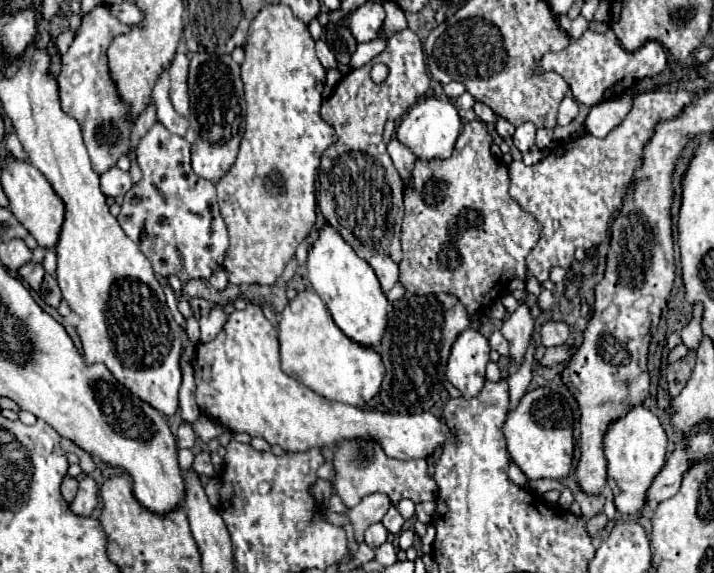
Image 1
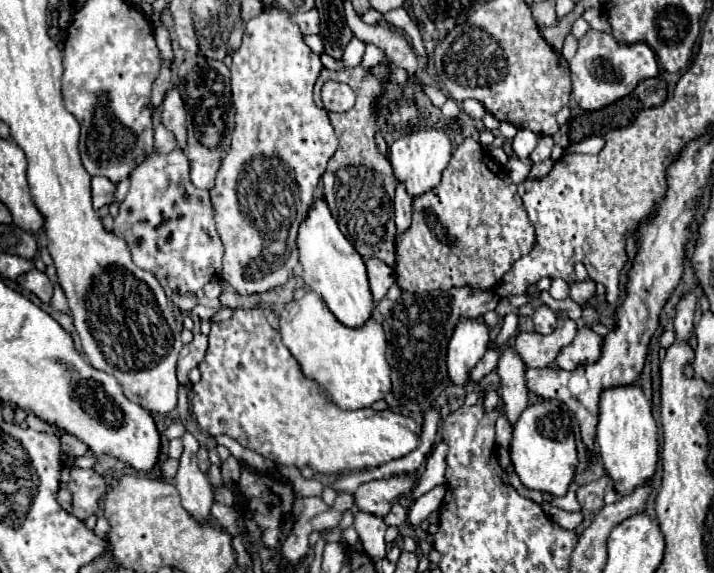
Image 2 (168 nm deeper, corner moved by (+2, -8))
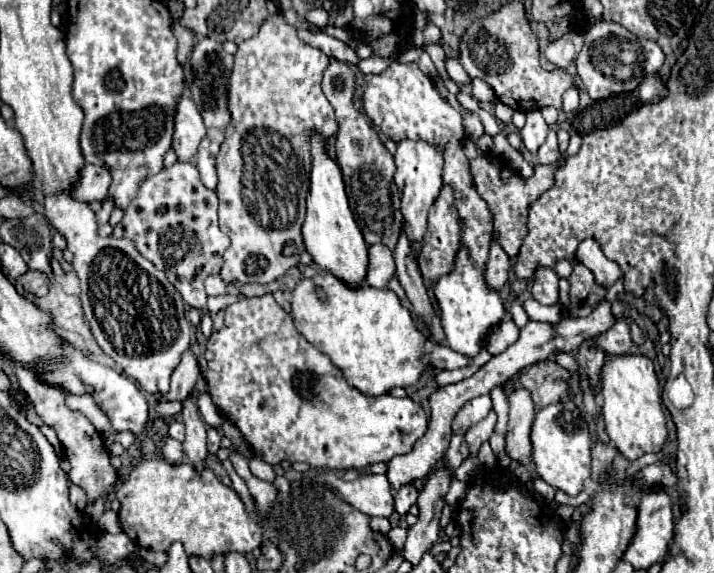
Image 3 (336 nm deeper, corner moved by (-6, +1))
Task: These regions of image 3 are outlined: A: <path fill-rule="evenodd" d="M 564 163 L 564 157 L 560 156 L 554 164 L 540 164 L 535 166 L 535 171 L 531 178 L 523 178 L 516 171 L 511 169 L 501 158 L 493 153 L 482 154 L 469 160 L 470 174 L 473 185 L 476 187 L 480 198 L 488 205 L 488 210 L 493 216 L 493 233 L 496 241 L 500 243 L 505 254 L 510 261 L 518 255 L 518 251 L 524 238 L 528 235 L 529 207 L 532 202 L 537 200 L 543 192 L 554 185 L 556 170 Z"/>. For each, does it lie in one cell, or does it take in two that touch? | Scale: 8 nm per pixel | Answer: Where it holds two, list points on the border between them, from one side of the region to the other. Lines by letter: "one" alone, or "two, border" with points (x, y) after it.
A: one

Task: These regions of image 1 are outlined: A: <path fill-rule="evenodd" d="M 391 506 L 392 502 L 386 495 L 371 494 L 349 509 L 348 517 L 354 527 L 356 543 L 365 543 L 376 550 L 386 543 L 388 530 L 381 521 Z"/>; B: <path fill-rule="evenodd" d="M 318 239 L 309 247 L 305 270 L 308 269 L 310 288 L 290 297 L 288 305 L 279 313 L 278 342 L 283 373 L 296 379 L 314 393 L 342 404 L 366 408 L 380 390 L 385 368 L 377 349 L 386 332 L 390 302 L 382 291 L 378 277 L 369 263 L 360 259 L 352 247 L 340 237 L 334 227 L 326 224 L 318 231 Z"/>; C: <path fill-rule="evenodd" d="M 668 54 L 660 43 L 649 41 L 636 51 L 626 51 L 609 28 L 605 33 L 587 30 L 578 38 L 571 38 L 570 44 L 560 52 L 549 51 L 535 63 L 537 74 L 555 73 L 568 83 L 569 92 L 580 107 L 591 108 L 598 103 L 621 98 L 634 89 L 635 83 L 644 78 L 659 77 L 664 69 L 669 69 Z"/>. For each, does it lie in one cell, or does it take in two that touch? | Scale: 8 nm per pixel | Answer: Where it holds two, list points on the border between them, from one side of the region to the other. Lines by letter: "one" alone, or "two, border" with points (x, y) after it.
A: two, border (380, 523), (373, 523), (365, 531), (365, 542)
B: two, border (309, 288), (319, 297), (331, 314), (335, 325), (347, 338), (376, 350)
C: one

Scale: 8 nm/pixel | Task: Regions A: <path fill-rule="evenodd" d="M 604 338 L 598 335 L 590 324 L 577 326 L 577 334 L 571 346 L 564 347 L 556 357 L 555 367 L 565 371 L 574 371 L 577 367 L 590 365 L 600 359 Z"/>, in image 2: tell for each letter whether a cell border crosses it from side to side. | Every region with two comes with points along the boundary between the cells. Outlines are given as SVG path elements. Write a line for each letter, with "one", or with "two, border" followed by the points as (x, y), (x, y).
A: one

